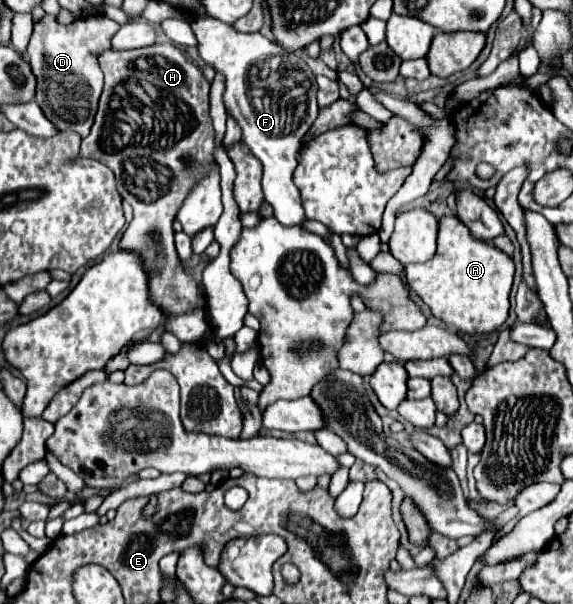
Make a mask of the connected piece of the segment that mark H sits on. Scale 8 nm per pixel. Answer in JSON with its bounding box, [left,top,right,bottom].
[81,44,215,318]

